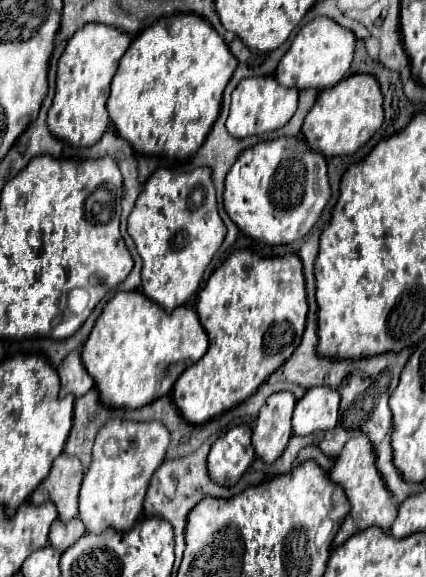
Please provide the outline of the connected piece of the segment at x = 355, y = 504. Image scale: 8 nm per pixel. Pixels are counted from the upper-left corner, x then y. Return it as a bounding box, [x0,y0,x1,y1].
[330,434,398,546]

